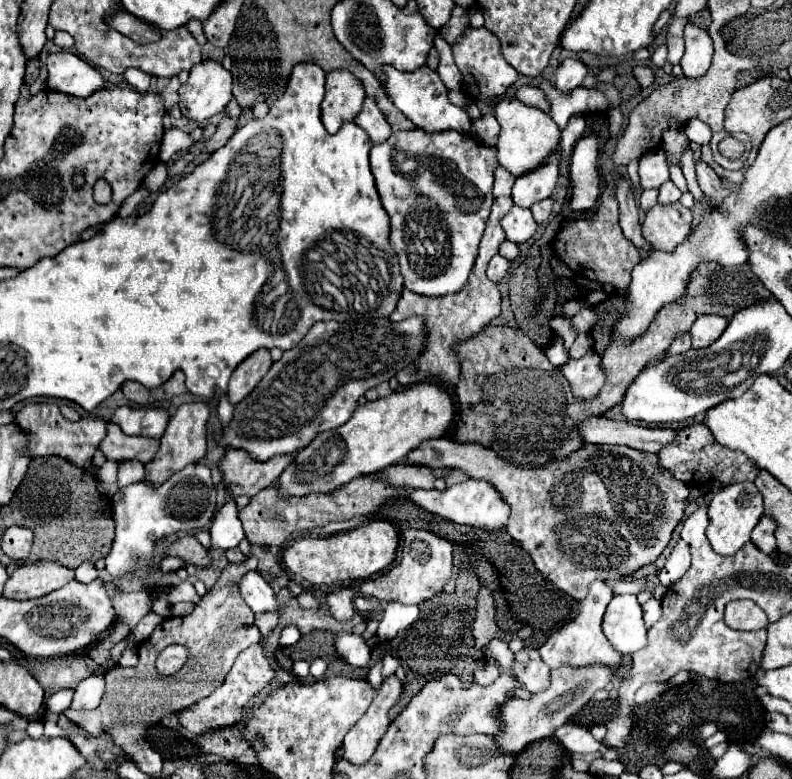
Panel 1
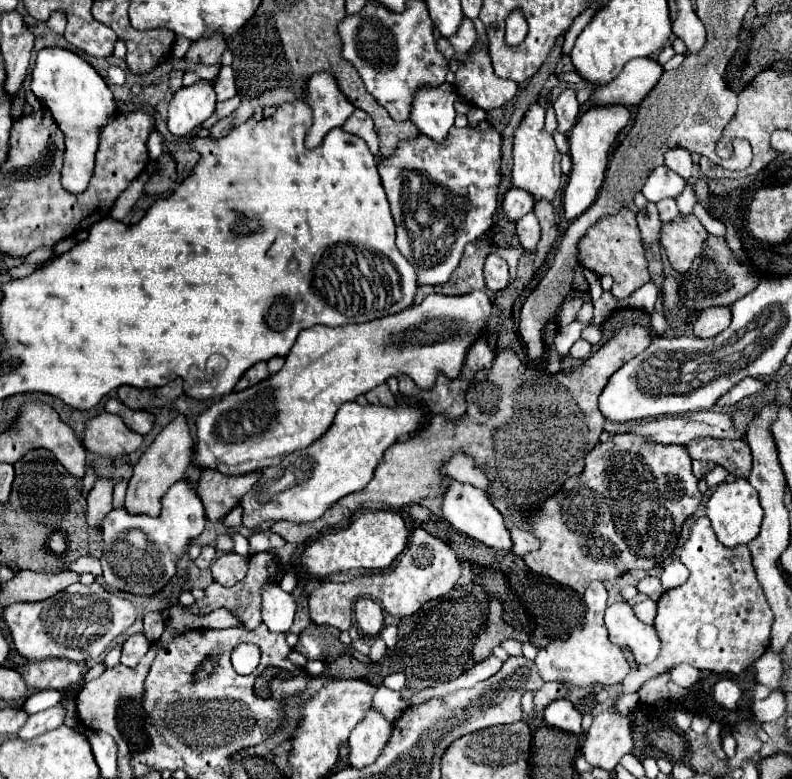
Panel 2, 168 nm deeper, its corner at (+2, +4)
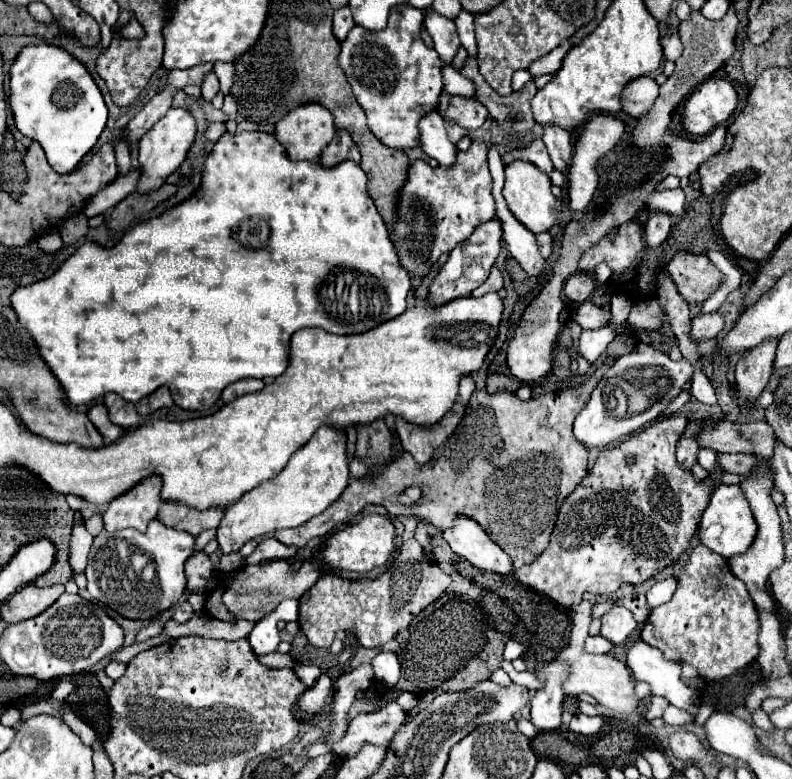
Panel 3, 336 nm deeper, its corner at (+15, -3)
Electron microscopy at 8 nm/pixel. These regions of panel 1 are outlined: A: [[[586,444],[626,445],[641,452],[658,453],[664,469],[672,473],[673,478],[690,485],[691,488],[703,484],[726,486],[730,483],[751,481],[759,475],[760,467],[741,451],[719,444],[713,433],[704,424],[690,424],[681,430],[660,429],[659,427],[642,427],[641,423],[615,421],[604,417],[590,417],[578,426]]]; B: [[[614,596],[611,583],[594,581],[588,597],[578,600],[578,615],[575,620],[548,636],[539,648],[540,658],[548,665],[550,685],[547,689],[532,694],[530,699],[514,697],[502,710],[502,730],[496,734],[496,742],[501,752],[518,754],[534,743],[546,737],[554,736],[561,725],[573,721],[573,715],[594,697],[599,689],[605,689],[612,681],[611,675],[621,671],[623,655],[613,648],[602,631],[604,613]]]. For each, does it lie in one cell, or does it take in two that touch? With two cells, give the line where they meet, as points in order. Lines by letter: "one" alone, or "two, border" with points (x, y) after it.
A: two, border (678, 430), (675, 439), (658, 453)
B: two, border (551, 670), (564, 665), (574, 669), (603, 665), (615, 672)

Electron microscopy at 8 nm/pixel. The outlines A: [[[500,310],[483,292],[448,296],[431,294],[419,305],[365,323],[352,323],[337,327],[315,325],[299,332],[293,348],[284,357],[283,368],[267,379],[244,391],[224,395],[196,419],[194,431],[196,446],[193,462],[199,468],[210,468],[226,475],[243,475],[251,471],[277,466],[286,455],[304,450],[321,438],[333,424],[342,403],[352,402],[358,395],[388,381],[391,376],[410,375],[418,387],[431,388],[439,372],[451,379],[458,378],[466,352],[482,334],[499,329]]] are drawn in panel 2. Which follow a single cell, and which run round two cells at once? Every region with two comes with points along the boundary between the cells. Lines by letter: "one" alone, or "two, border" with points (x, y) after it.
A: one

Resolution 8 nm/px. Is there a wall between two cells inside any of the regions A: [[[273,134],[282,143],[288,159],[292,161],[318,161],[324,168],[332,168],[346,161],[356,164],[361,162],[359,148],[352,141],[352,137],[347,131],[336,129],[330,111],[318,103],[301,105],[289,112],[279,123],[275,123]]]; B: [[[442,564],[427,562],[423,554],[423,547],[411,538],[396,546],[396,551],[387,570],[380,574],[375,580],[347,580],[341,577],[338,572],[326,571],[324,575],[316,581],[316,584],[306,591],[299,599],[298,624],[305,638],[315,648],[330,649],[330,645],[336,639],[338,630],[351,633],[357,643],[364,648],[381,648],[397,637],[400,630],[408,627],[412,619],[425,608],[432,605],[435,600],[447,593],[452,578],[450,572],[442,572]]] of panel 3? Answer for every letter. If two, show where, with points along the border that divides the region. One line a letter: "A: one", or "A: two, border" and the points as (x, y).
A: two, border (337, 129), (321, 152), (318, 160)
B: one

